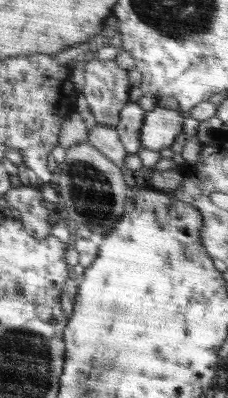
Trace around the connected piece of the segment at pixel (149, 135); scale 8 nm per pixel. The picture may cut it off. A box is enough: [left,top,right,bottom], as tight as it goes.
[139,104,184,151]

